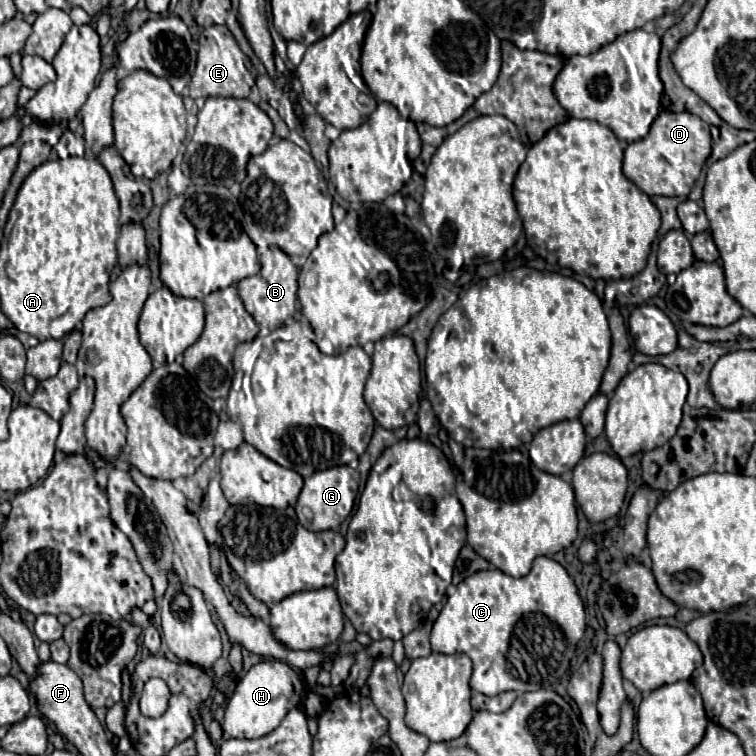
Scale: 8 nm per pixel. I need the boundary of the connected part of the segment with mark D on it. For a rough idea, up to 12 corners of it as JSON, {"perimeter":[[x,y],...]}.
{"perimeter":[[662,111],[624,151],[646,195],[686,199],[710,157],[708,125]]}

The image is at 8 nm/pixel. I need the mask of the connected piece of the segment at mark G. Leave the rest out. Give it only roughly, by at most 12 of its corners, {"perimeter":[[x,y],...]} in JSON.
{"perimeter":[[348,465],[304,479],[296,517],[308,531],[340,529],[360,475]]}

